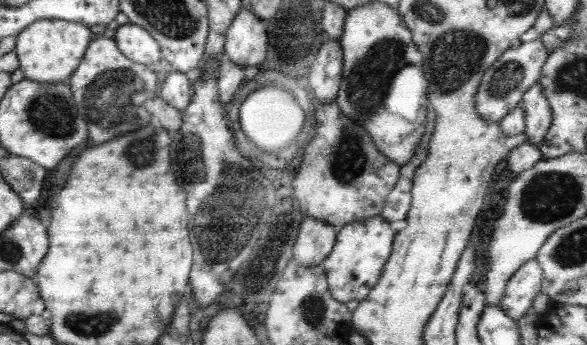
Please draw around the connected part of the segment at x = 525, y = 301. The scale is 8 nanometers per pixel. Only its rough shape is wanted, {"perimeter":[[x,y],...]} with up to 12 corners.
{"perimeter":[[535,259],[508,279],[504,314],[517,323],[532,313],[541,293],[542,268]]}

